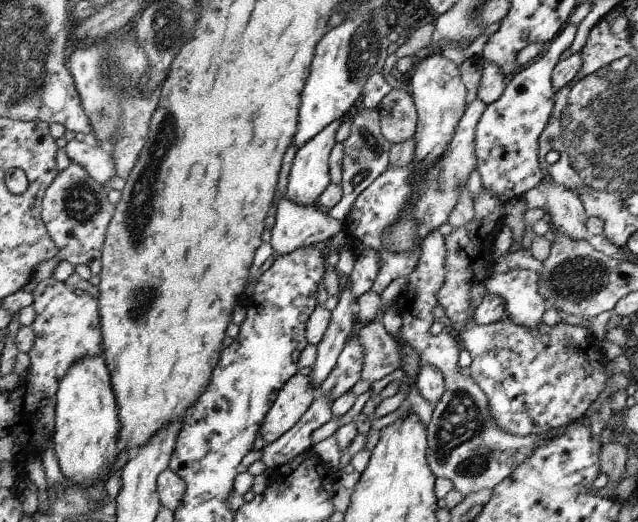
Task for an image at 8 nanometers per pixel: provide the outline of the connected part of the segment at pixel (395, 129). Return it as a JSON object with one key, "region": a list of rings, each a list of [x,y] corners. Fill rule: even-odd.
{"region":[[[393,89],[381,99],[376,110],[382,135],[391,144],[413,139],[417,128],[417,109],[410,90]]]}

